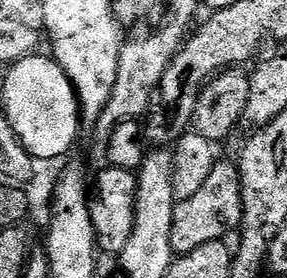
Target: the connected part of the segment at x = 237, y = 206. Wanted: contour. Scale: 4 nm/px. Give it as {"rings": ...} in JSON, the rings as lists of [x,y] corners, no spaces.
{"rings":[[[225,158],[218,159],[211,170],[207,182],[203,182],[203,190],[191,194],[191,198],[181,200],[173,211],[171,226],[171,246],[177,256],[191,254],[191,250],[199,250],[199,246],[207,246],[207,242],[225,240],[236,233],[245,217],[243,194],[241,193],[241,173],[236,163],[228,164]]]}

